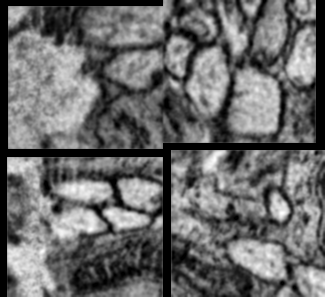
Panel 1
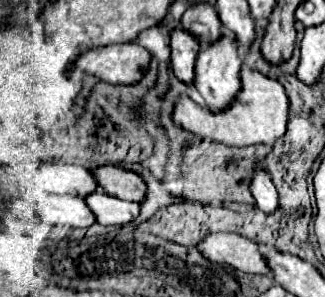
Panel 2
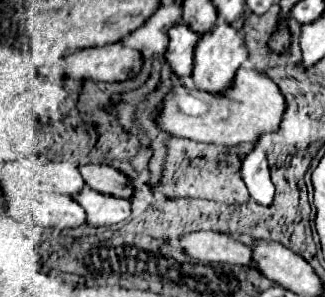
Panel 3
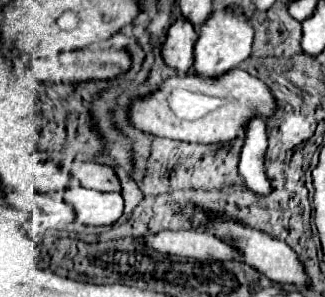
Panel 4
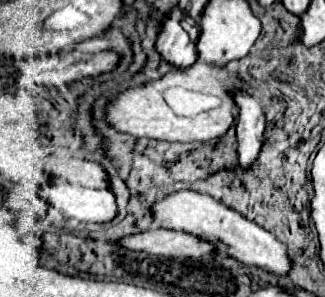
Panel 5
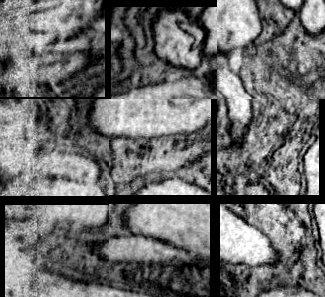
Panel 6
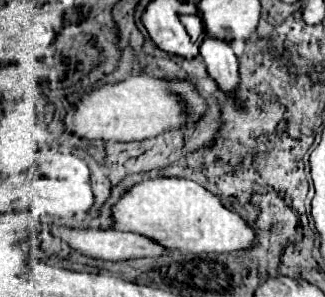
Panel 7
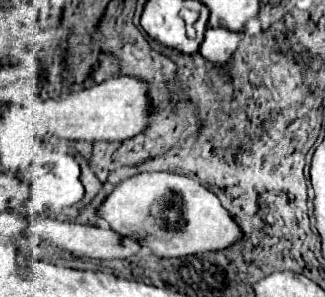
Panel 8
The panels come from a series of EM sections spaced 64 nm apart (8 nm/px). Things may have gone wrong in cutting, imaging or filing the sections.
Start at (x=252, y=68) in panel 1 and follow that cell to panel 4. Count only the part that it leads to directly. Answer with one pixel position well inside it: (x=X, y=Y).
(x=188, y=109)

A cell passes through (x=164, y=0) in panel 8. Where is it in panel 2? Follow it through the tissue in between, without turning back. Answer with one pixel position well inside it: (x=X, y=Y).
(x=185, y=47)

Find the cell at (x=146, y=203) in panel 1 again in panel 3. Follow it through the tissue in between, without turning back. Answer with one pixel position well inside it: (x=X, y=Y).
(x=112, y=182)

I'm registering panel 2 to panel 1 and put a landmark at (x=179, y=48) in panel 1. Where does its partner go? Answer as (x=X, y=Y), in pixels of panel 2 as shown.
(x=188, y=54)

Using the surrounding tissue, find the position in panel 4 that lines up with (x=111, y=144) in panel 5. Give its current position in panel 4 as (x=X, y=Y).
(x=111, y=144)

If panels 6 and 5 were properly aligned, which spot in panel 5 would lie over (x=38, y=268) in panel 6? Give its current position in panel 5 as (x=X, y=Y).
(x=34, y=261)

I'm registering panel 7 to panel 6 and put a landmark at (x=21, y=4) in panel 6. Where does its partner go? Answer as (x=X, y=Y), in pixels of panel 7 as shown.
(x=25, y=6)

